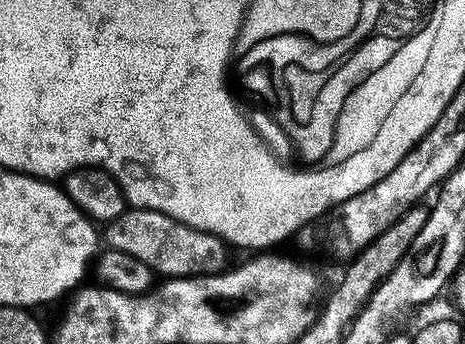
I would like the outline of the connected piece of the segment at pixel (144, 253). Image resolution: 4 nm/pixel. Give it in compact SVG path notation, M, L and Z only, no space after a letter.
M127 207L126 212L120 214L120 218L109 221L105 228L104 240L109 247L124 254L132 254L132 258L144 262L144 266L148 266L162 278L214 276L228 264L228 248L219 236L196 230L163 212Z

